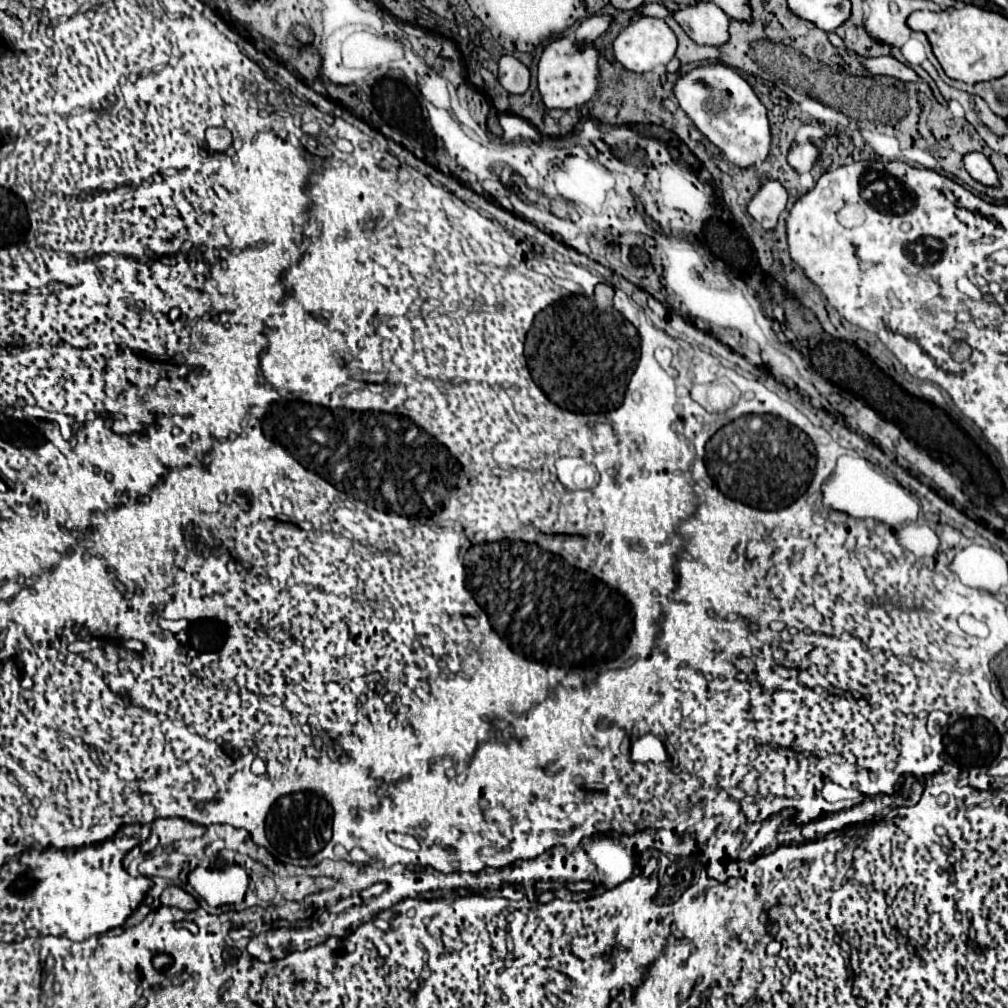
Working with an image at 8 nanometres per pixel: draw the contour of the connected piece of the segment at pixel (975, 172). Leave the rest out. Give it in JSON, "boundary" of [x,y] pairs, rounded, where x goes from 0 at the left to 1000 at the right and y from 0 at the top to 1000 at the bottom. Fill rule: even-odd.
{"boundary":[[[960,151],[960,153],[956,153],[956,165],[958,165],[960,173],[966,179],[970,179],[970,181],[974,181],[978,185],[990,185],[988,169],[986,169],[982,159],[974,151]]]}

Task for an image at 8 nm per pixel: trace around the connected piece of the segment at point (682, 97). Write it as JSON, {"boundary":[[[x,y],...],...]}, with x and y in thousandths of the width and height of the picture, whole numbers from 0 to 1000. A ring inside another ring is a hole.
{"boundary":[[[716,62],[692,65],[685,71],[675,71],[669,83],[669,95],[675,107],[685,115],[690,127],[710,143],[720,157],[732,167],[744,167],[751,158],[758,160],[765,147],[765,131],[760,107],[726,67]]]}

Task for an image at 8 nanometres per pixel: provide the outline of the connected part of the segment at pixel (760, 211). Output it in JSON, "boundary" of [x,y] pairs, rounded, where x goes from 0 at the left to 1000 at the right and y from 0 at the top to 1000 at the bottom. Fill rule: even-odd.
{"boundary":[[[760,179],[756,188],[746,196],[742,204],[742,212],[756,222],[758,228],[768,228],[774,212],[780,208],[782,190],[770,179]]]}

